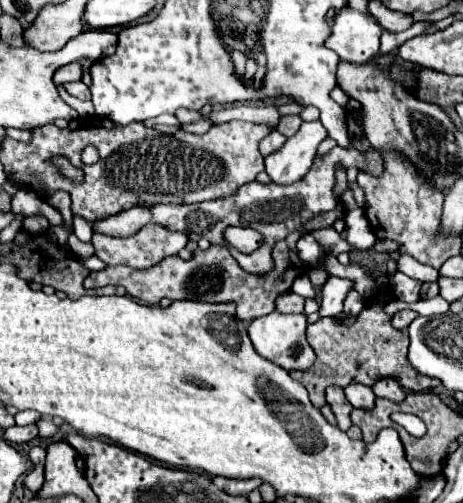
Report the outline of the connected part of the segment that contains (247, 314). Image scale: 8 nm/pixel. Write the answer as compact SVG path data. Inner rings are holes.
M337 166L335 170L335 196L339 200L337 208L331 212L323 212L317 218L309 220L303 228L293 230L287 238L283 238L279 242L279 246L275 246L273 254L275 254L275 270L273 274L267 274L267 278L255 278L245 274L237 260L229 254L229 248L223 244L211 244L207 250L195 250L193 256L189 260L181 260L179 256L167 256L163 258L159 264L147 268L147 270L135 270L129 266L107 266L101 272L91 272L85 280L83 286L85 288L101 288L107 284L117 284L123 286L127 290L129 296L137 298L143 304L159 304L163 298L171 298L171 300L199 300L199 302L233 302L237 306L237 318L239 320L255 320L259 316L265 316L269 312L275 310L275 300L291 290L291 284L297 276L301 276L309 266L305 266L305 262L299 260L297 254L297 240L313 230L321 230L321 228L331 228L337 220L341 220L345 216L345 204L341 204L341 194L347 190L347 176L345 176L345 168Z

